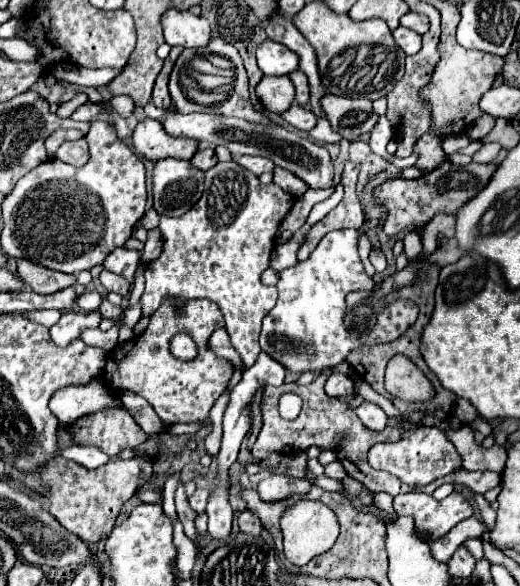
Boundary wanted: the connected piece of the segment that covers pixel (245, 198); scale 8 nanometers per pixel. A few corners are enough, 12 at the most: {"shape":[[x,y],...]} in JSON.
{"shape":[[235,160],[161,218],[143,316],[207,298],[249,368],[277,290],[259,276],[295,198]]}

